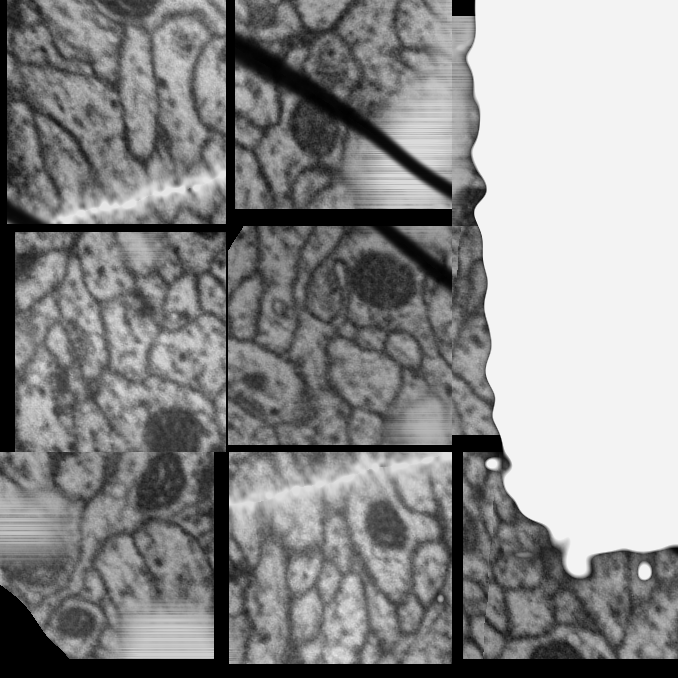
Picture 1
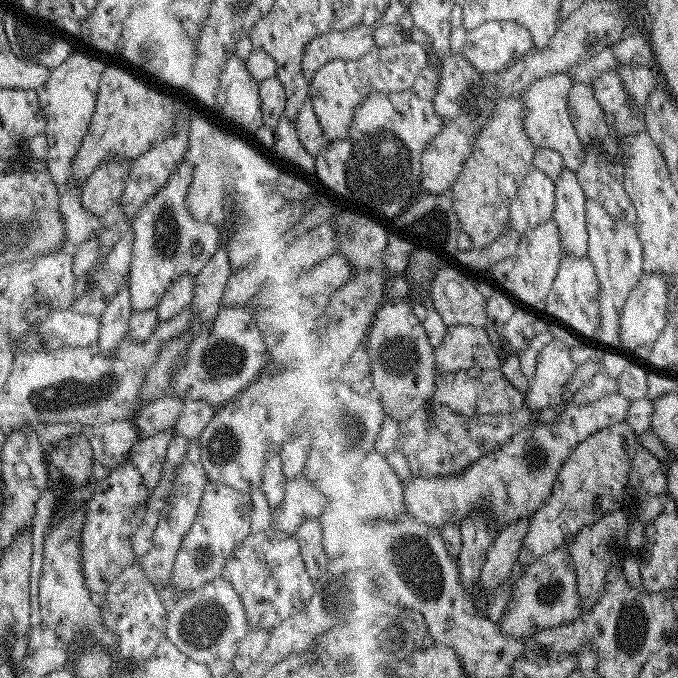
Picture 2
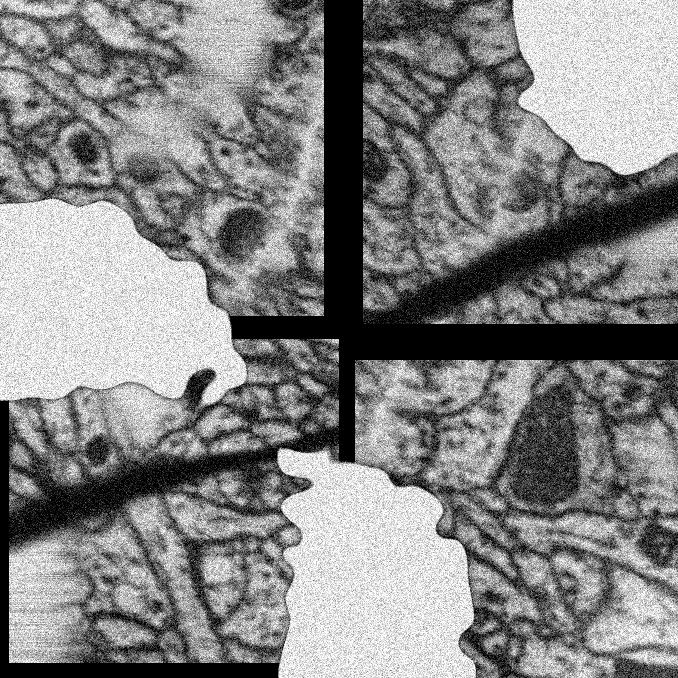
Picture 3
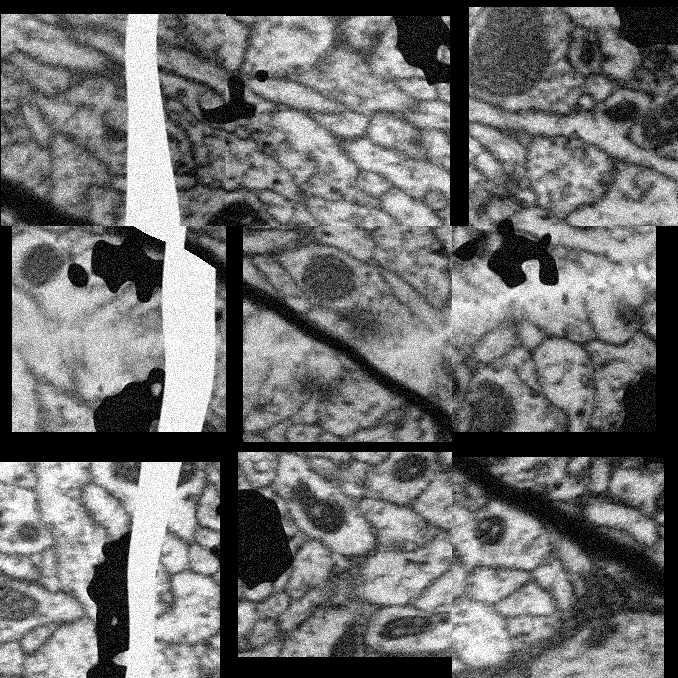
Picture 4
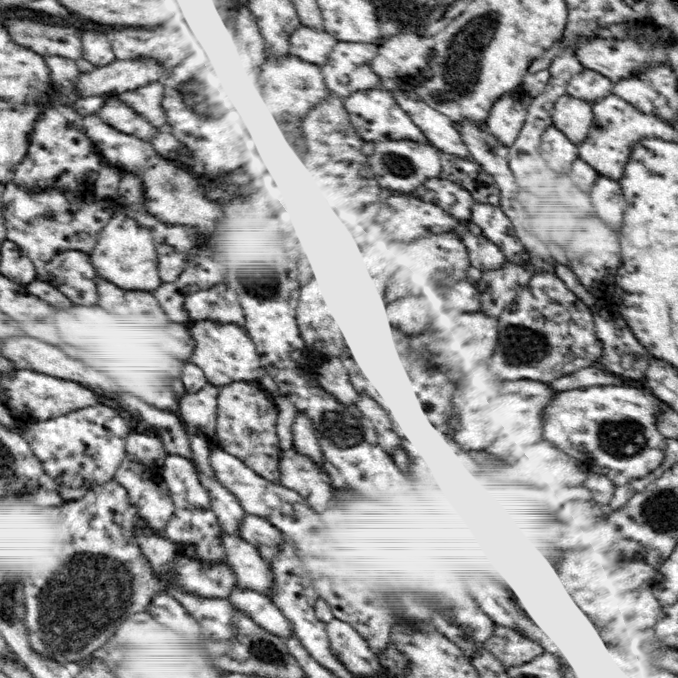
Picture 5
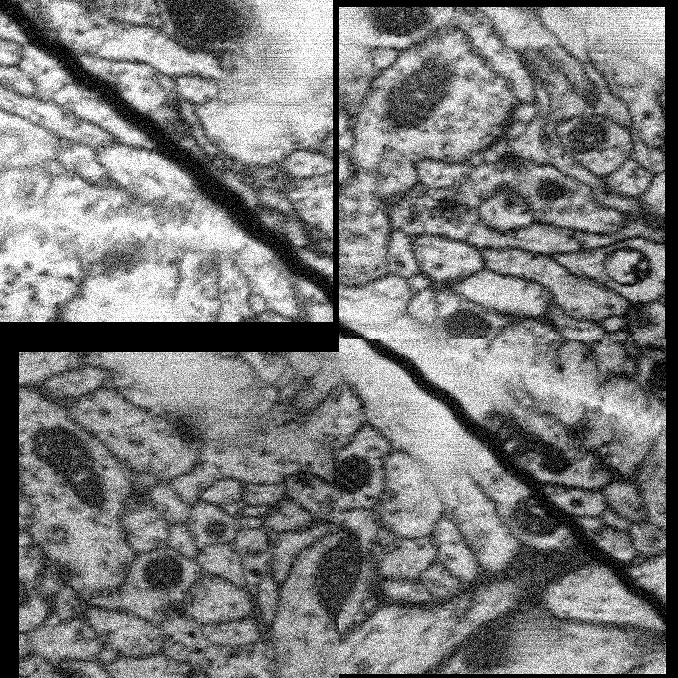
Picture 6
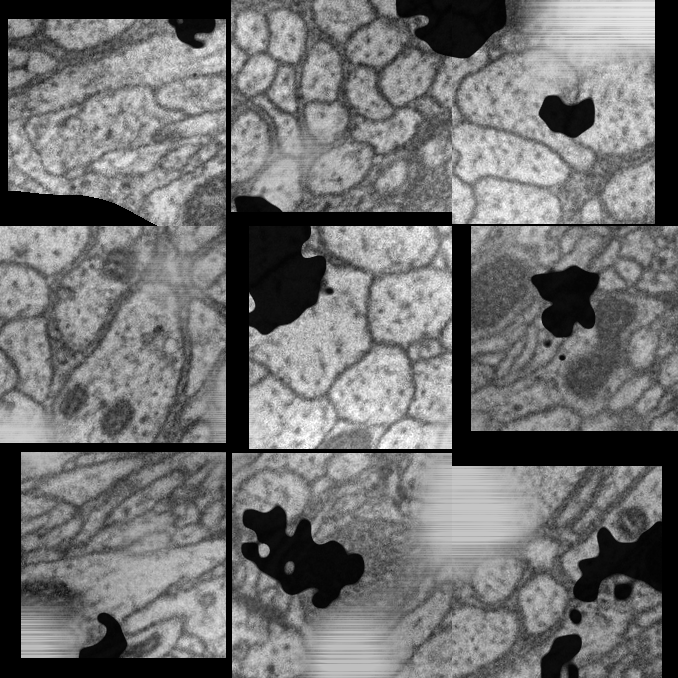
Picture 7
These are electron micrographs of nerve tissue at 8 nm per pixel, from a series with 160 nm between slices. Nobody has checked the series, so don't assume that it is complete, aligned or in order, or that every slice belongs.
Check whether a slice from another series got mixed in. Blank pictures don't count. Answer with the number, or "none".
7

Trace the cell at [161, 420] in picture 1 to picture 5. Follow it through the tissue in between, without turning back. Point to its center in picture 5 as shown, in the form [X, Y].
[514, 649]

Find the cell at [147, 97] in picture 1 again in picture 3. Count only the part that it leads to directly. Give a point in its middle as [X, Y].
[597, 255]

